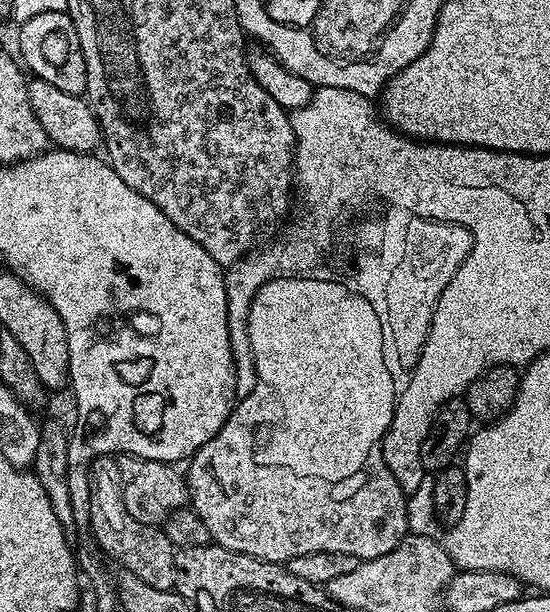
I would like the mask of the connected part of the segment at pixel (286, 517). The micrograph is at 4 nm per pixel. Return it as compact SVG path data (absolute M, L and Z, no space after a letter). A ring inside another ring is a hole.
M261 342L252 344L253 359L255 360L257 382L255 388L243 399L240 399L223 424L223 428L216 433L203 448L199 448L188 459L187 481L189 484L189 502L191 508L207 524L207 532L210 539L216 545L234 550L240 554L258 558L264 562L279 562L287 564L295 556L307 556L307 552L347 552L347 556L355 556L358 560L383 556L391 552L400 544L409 526L409 506L407 495L403 488L399 488L399 480L395 476L390 478L377 478L367 482L353 484L353 478L361 474L361 470L369 470L373 462L386 464L383 454L365 453L365 458L350 474L341 478L325 478L324 475L305 474L297 471L285 463L268 463L269 458L264 457L265 450L273 446L273 442L281 442L281 434L289 430L289 410L285 410L285 398L277 394L277 386L265 378L265 374L273 374L273 366L277 362L261 362ZM363 490L367 494L377 494L375 490L383 490L389 494L389 514L375 514L375 516L361 516L363 512L357 506L357 496L363 496Z

